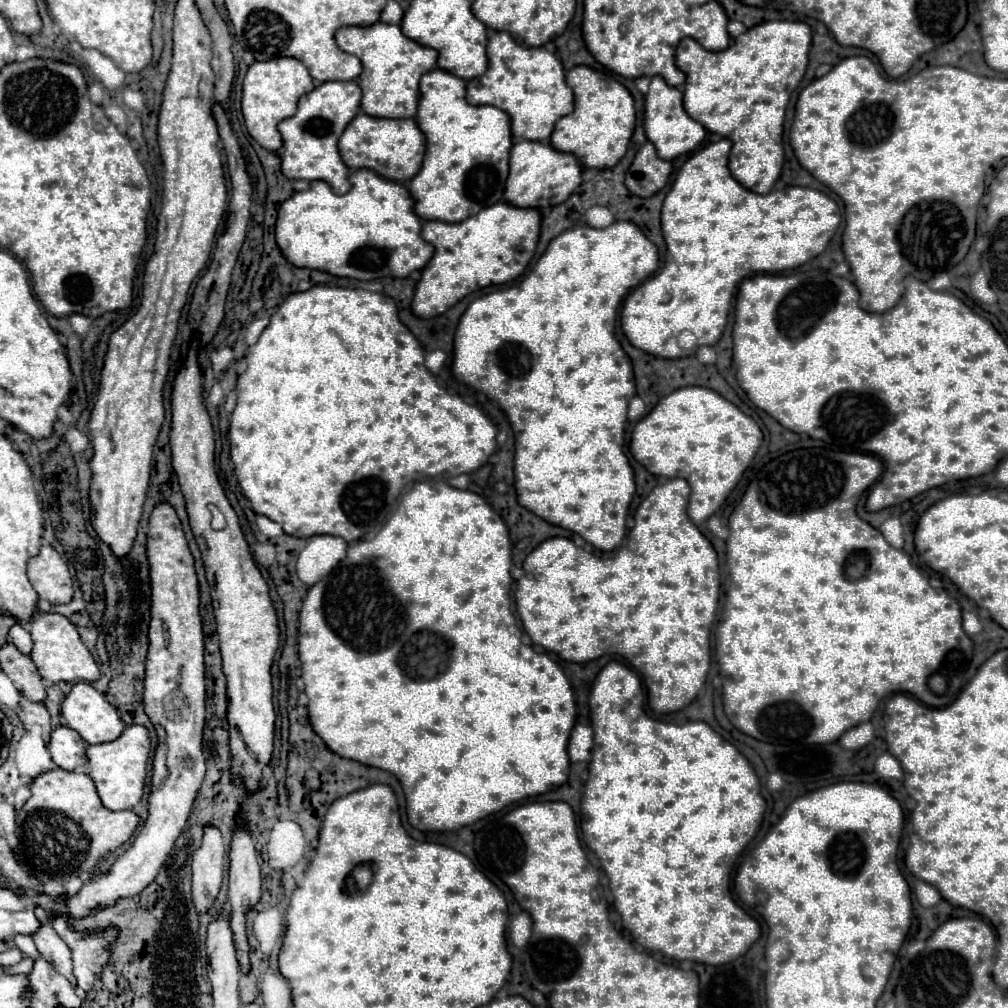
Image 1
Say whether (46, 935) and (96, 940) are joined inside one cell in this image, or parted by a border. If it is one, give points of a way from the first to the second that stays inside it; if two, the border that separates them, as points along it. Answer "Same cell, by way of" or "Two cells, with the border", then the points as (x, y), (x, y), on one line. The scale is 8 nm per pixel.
Two cells, with the border (50, 914), (52, 928), (56, 930), (58, 936), (71, 950), (73, 975), (77, 980), (75, 987)

